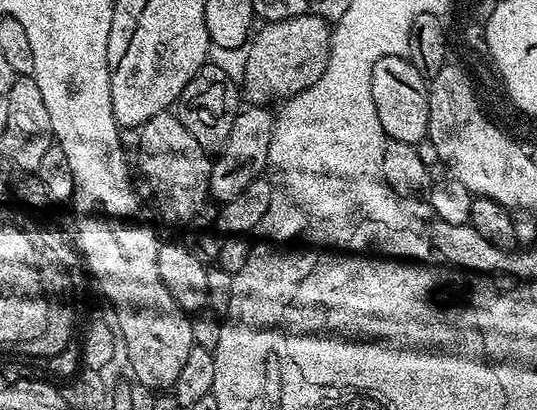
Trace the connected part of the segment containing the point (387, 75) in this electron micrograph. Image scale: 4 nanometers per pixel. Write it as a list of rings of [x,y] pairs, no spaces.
[[[382,57],[372,70],[370,93],[374,93],[374,109],[378,109],[378,121],[382,121],[385,136],[391,141],[421,143],[428,137],[428,83],[426,76],[407,57]]]

